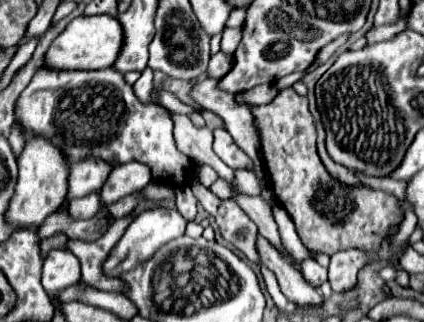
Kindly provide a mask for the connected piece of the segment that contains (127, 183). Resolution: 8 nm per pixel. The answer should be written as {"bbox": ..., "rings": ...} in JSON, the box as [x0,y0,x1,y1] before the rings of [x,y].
{"bbox":[102,162,152,206],"rings":[[[138,162],[120,164],[110,172],[106,184],[102,186],[102,202],[104,206],[108,206],[132,192],[142,190],[150,182],[152,182],[150,166],[138,164]]]}

